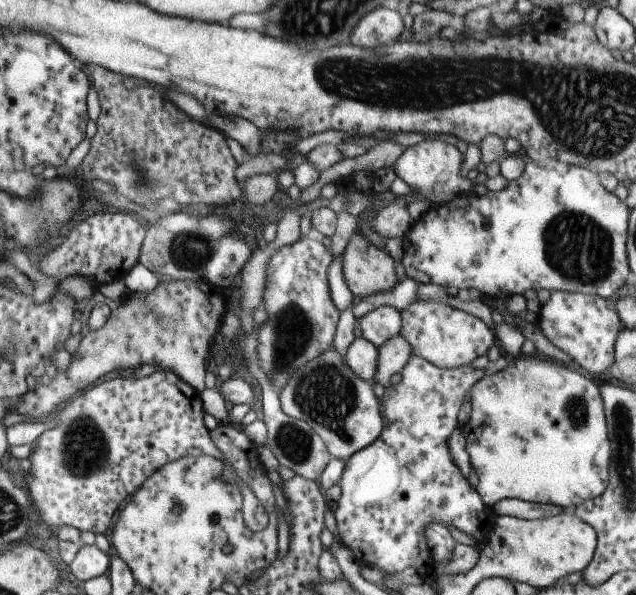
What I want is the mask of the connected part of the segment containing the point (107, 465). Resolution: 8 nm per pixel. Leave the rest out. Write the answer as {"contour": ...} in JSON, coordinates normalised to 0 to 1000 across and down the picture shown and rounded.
{"contour":[[[250,620],[223,635],[181,634],[134,655],[80,699],[86,718],[71,723],[57,738],[55,756],[44,770],[49,793],[38,795],[38,802],[57,871],[82,887],[108,882],[126,892],[165,899],[187,850],[250,787],[288,766],[338,766],[343,761],[319,709],[319,696],[316,661],[269,622]]]}

